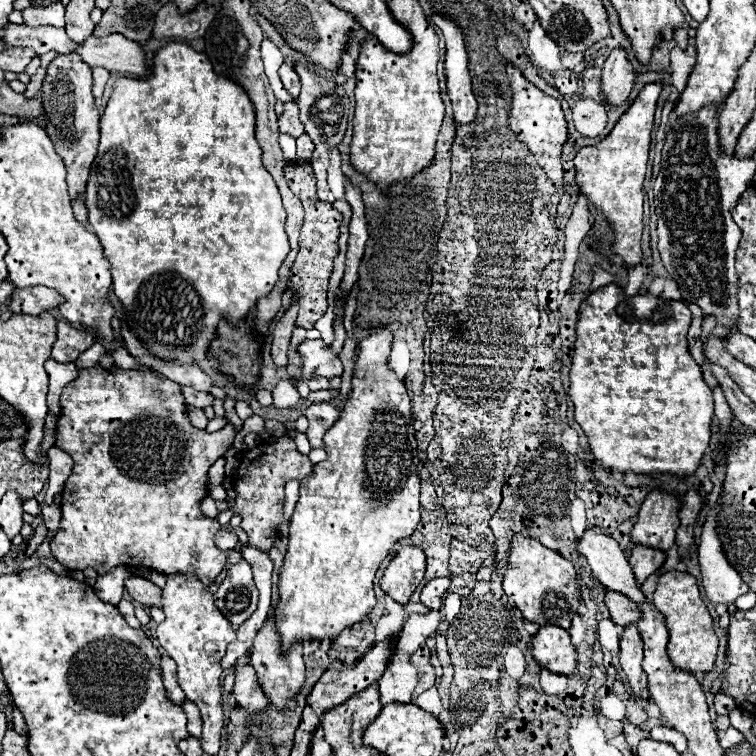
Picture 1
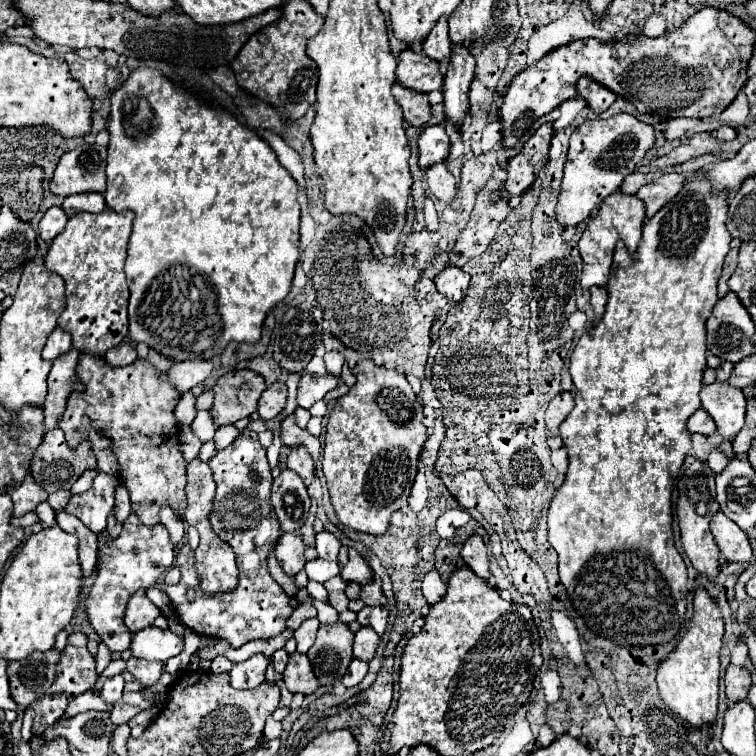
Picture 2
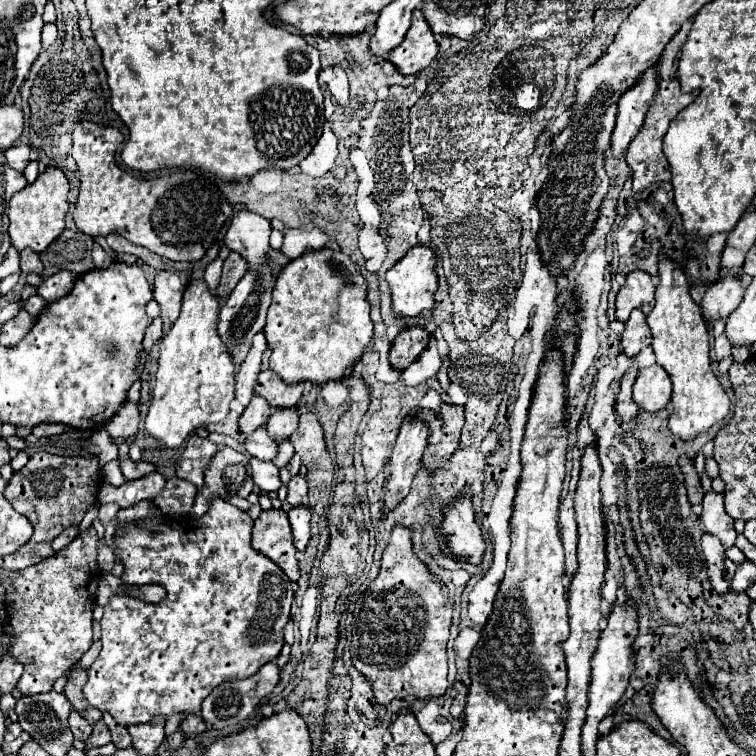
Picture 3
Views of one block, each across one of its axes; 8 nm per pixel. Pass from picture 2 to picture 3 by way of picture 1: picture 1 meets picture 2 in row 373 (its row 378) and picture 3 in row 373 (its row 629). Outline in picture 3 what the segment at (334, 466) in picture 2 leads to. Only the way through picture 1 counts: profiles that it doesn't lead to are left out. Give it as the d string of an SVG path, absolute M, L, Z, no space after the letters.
M312 250L312 252L306 252L302 254L300 258L292 260L288 264L288 268L284 268L278 278L276 278L276 284L274 284L274 292L272 292L272 304L268 308L268 320L266 320L266 326L264 326L264 334L266 334L266 340L268 340L268 346L272 348L272 356L270 356L270 368L286 382L286 384L300 384L300 382L312 382L312 384L326 384L330 380L342 380L344 378L344 372L348 368L354 368L356 362L360 362L362 354L364 354L364 348L368 346L368 342L372 340L372 320L370 320L370 304L368 304L368 288L366 288L366 280L364 276L360 274L358 266L350 260L350 256L346 256L344 252L334 252L334 250Z

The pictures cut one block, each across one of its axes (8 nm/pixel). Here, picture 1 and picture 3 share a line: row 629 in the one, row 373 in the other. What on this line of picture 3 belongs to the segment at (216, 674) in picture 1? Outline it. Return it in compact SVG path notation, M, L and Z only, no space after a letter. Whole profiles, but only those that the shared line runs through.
M194 280L182 300L182 310L178 320L174 322L172 330L162 338L160 342L160 368L156 372L156 384L152 392L152 402L146 414L146 430L152 438L156 438L166 448L178 450L182 442L198 428L208 426L214 422L222 422L228 414L228 404L234 398L234 362L222 344L216 322L218 322L218 298L208 292L208 286L204 280Z

